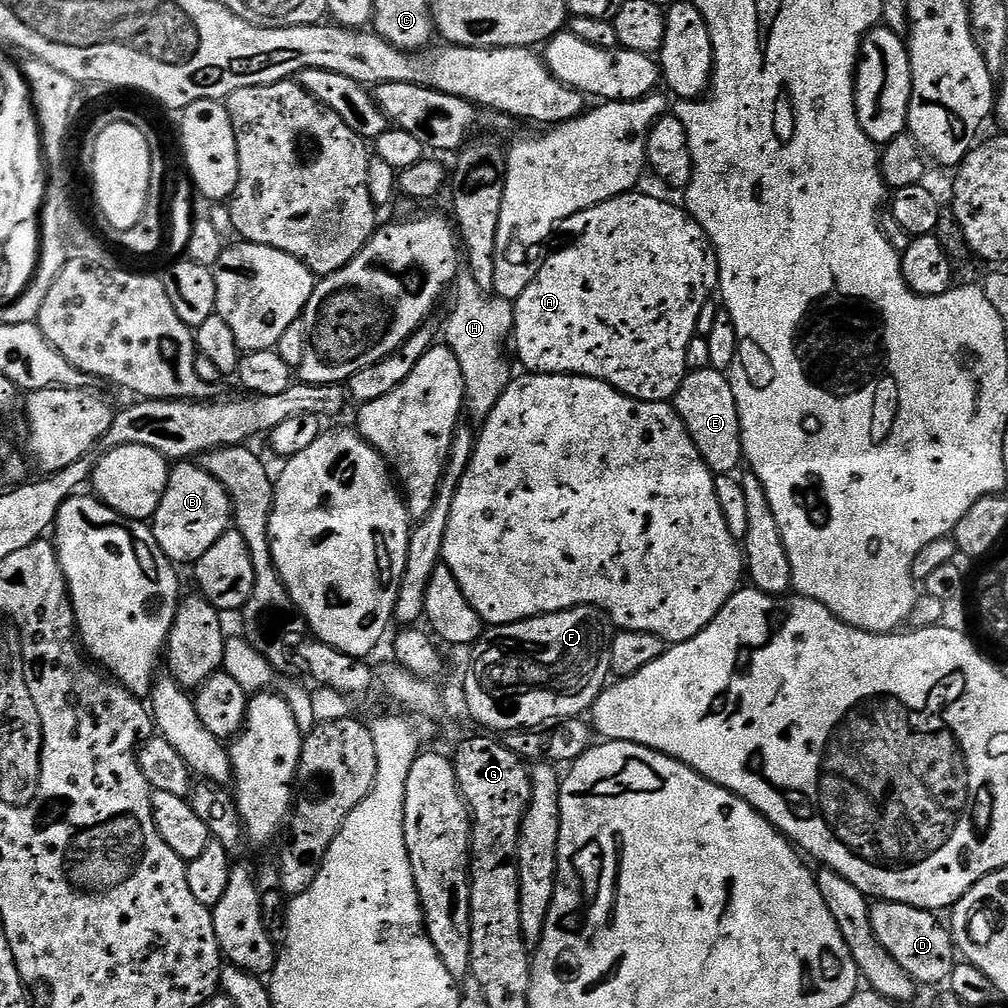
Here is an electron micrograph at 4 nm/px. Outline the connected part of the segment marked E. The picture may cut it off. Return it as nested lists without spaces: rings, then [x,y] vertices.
[[[712,367],[689,371],[676,392],[674,407],[709,470],[714,474],[735,473],[735,468],[742,464],[744,444],[740,440],[740,419],[731,379]]]

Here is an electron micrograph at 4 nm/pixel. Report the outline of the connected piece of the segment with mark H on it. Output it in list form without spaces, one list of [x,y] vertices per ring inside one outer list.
[[[462,262],[456,271],[455,292],[456,300],[448,318],[445,343],[458,359],[469,397],[476,398],[478,407],[490,408],[495,404],[499,389],[510,378],[501,346],[502,340],[507,341],[511,335],[515,305],[507,297],[484,293],[466,262]]]

